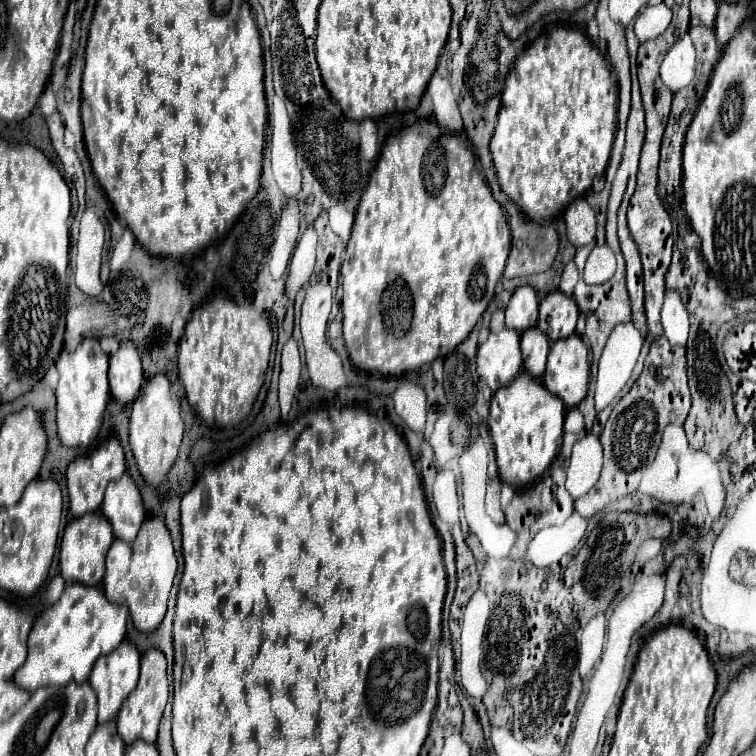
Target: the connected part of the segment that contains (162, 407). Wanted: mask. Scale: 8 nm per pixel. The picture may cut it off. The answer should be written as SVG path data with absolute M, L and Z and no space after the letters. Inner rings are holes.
M155 373L153 377L145 379L145 387L141 387L137 401L131 403L131 417L129 417L129 433L131 433L131 451L135 455L137 467L147 483L159 485L171 465L177 459L177 451L183 437L183 419L181 419L181 403L167 375Z

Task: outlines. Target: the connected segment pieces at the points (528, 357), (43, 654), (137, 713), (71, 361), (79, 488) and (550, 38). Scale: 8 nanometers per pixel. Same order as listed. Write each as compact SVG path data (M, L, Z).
M531 327L529 331L521 333L521 351L523 351L523 367L529 375L541 377L547 363L549 353L549 339L537 331L537 327Z
M79 583L67 585L61 599L37 619L29 637L29 655L13 675L15 683L33 693L47 685L87 681L93 663L101 655L111 653L125 639L127 617L129 609L125 603L109 601L103 589Z
M149 649L141 657L141 677L137 687L129 693L129 699L125 699L123 709L117 713L117 727L119 735L123 737L125 743L133 743L137 739L143 739L147 743L155 743L157 739L157 729L159 721L163 717L163 709L169 697L169 683L165 675L165 655L161 649Z
M83 339L73 353L65 349L59 355L57 371L59 371L59 385L57 385L57 425L59 425L59 439L67 447L89 447L97 435L105 415L105 405L109 401L109 383L107 383L107 363L105 351L99 345L99 339Z
M111 433L103 443L91 451L85 457L77 457L69 467L67 467L67 489L69 489L69 507L73 517L81 517L85 513L97 511L103 501L103 493L109 481L117 481L125 473L125 455L123 447L117 439L115 433Z
M557 25L545 33L541 33L535 41L531 41L523 55L519 55L513 63L513 71L509 71L507 79L505 79L505 87L503 87L503 95L501 95L501 109L499 109L499 117L497 117L497 127L491 139L491 155L493 155L493 165L497 169L497 179L499 185L503 189L503 193L515 201L519 205L519 209L531 217L533 221L545 221L553 215L557 215L559 211L563 211L573 199L581 197L587 193L587 189L593 183L593 177L603 175L607 161L609 161L609 153L611 153L611 145L615 139L615 131L617 131L617 81L611 79L611 65L605 59L605 55L593 45L593 41L585 35L585 31L581 31L579 27L563 27Z

